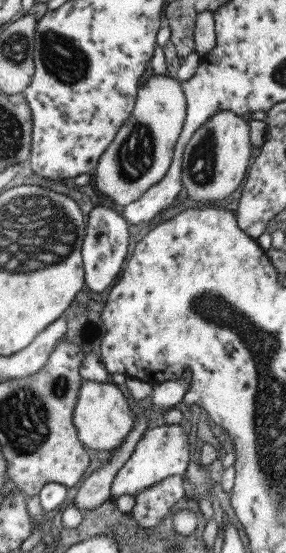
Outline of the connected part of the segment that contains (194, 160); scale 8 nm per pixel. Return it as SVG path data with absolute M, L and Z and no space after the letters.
M220 110L210 116L186 144L183 155L183 187L200 206L226 199L240 188L252 157L250 124L232 110Z

